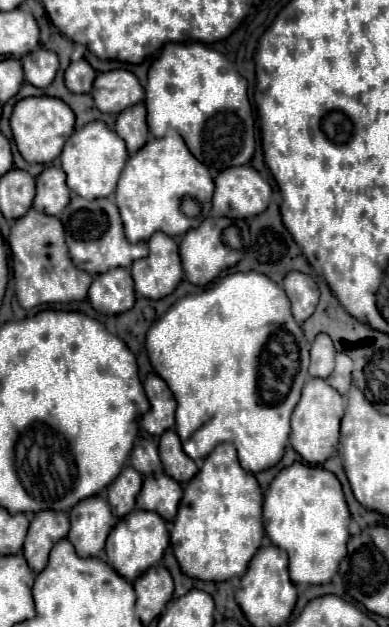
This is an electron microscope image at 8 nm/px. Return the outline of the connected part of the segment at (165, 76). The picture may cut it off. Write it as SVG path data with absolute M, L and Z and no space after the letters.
M167 43L159 57L151 63L145 87L147 105L147 125L153 137L165 137L177 131L195 159L205 163L205 167L215 175L225 167L245 165L255 153L255 119L247 99L247 81L235 71L233 63L225 59L223 53L209 49L203 43Z

